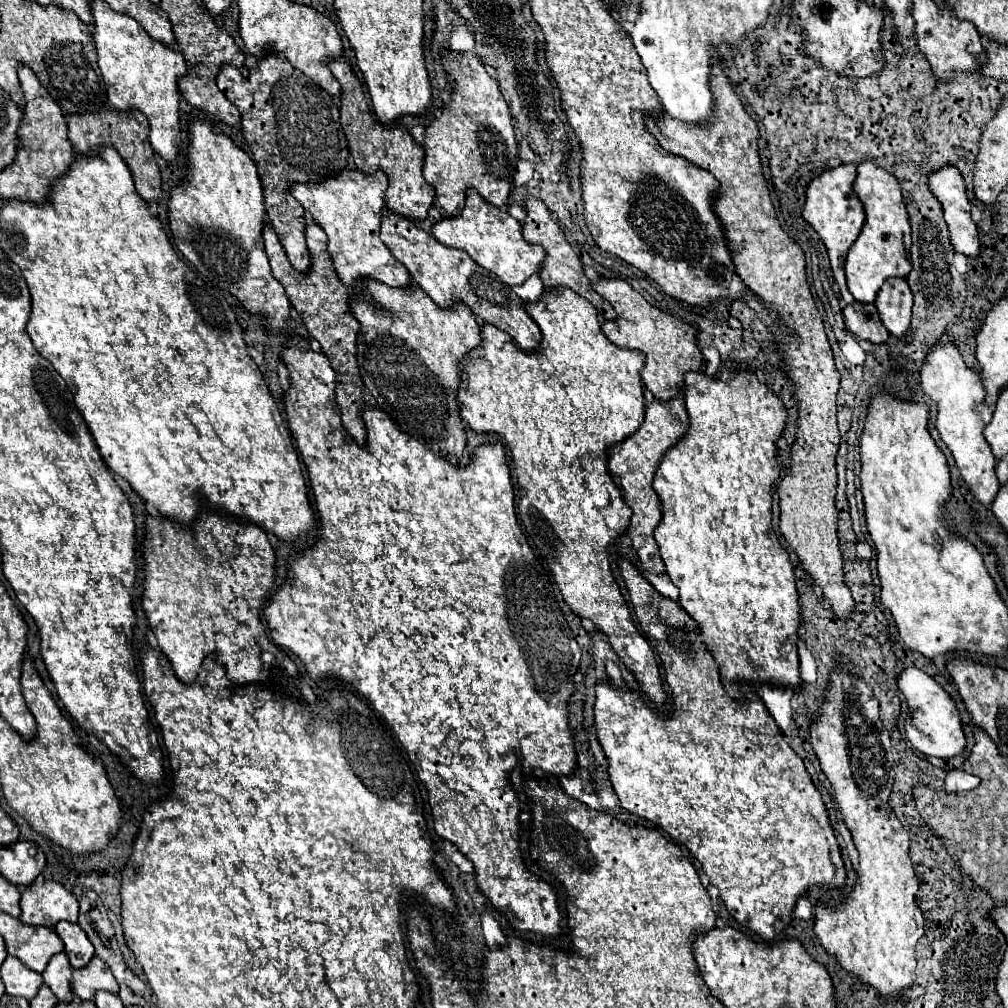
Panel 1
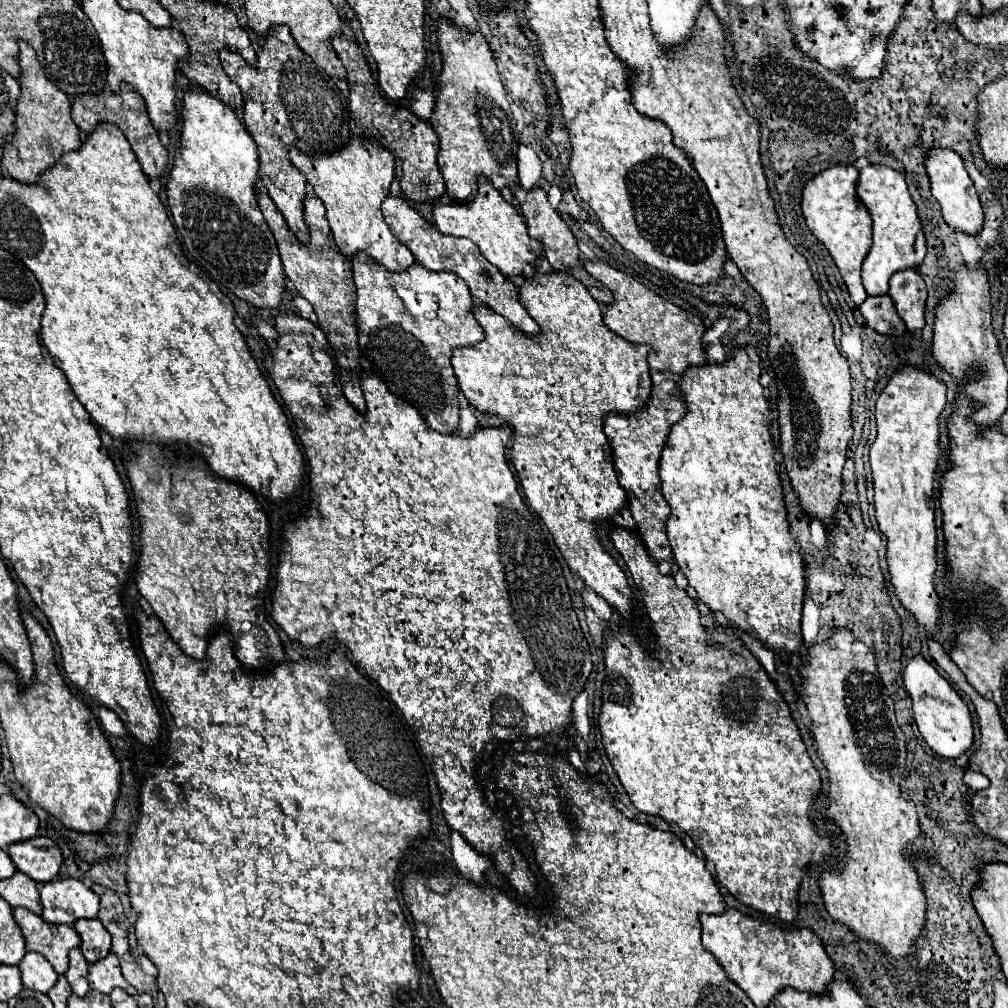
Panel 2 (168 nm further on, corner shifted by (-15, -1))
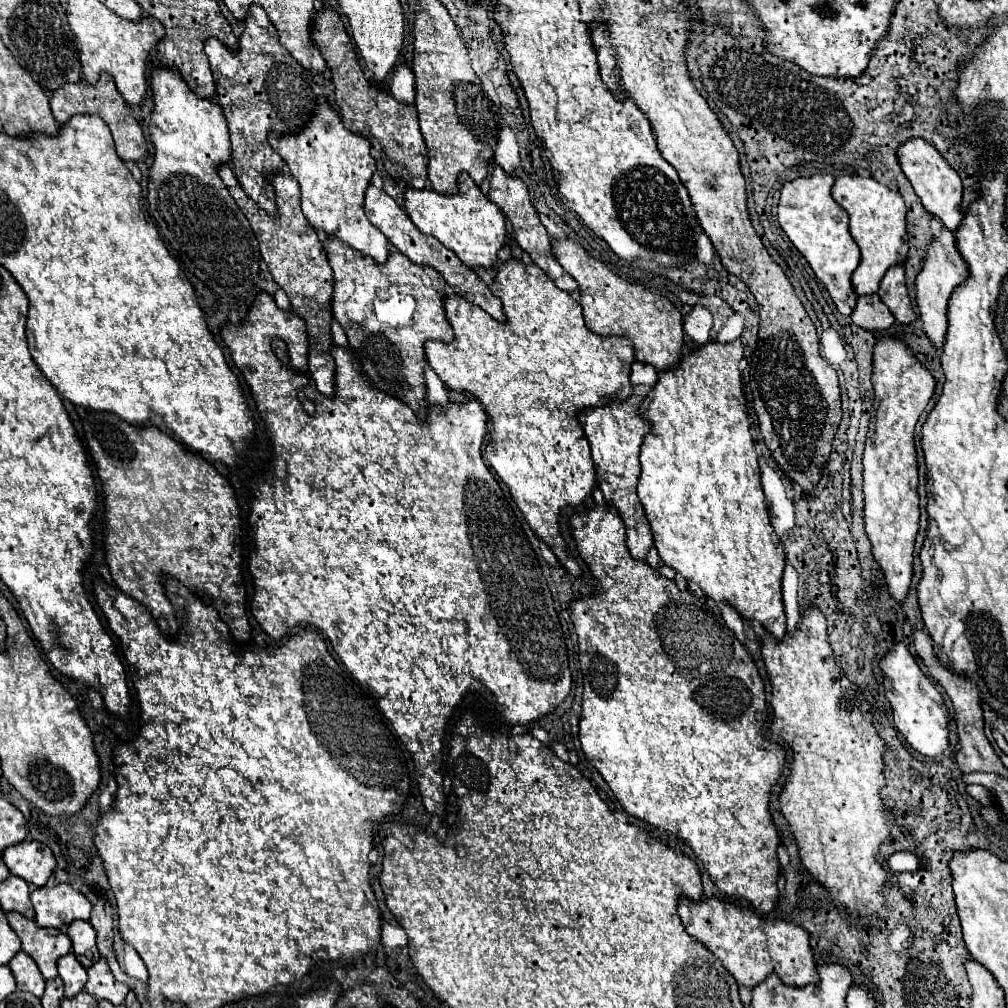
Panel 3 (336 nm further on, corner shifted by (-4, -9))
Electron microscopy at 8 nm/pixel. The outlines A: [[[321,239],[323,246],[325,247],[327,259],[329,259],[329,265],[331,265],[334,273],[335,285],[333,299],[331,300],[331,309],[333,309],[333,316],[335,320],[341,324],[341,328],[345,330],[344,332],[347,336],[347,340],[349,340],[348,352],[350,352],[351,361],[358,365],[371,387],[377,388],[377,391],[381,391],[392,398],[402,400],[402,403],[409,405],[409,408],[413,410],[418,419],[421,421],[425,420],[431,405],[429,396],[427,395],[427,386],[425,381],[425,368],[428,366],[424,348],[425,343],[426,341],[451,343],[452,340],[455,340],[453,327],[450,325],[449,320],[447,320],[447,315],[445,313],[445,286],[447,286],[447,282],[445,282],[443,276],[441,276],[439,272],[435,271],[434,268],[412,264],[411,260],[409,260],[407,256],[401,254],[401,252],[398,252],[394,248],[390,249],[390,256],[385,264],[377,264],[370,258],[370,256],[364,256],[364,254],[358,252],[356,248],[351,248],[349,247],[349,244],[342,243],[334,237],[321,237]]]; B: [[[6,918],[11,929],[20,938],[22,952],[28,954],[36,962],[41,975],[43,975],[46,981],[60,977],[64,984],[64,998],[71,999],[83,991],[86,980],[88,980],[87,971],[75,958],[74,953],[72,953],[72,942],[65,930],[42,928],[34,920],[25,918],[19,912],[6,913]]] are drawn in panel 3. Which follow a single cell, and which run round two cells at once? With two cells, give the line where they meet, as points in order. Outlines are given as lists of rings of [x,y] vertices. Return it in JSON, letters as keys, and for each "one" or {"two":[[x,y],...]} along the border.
{"A":"one","B":{"two":[[71,953],[67,953],[56,963],[58,976]]}}

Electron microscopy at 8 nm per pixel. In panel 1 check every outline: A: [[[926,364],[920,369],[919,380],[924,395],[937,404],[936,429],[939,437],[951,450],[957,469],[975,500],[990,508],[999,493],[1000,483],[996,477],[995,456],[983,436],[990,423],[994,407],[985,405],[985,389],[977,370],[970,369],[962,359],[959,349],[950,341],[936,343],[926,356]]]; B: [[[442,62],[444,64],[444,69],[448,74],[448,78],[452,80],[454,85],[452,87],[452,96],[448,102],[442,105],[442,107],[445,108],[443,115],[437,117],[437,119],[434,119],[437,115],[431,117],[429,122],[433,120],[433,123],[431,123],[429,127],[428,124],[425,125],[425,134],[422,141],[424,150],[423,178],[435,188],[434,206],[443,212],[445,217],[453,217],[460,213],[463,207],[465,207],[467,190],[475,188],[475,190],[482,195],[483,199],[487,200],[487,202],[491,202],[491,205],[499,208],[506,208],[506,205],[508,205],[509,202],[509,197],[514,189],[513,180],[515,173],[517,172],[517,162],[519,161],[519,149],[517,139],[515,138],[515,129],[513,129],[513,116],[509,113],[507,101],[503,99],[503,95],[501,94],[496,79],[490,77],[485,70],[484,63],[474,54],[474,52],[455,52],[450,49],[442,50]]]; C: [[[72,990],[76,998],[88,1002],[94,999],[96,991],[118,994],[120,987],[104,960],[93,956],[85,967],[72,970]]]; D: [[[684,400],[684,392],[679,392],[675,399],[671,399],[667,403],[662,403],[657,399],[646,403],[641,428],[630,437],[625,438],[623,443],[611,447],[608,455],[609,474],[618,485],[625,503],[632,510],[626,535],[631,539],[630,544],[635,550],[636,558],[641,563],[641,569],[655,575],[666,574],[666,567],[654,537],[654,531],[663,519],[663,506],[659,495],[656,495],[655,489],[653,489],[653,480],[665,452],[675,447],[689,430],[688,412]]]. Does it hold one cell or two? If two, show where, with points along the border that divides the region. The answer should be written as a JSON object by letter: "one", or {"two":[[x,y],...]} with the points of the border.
{"A":"one","B":"one","C":"one","D":"one"}

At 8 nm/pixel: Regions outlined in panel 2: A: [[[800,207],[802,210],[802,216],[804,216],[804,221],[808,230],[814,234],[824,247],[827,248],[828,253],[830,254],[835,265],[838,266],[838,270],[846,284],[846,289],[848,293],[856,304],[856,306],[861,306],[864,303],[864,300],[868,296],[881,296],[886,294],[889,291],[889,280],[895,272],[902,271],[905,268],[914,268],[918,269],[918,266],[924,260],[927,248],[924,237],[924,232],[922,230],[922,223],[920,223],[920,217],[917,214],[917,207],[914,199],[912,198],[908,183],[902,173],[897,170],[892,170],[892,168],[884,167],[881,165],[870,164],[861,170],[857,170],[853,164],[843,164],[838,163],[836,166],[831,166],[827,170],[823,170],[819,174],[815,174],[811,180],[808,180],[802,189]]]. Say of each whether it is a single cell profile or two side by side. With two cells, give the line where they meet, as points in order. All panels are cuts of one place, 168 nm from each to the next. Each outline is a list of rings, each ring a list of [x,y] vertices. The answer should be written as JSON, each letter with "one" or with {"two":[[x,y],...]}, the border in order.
{"A":{"two":[[859,170],[855,192],[871,219],[872,240],[860,266],[861,284],[868,295]]}}

